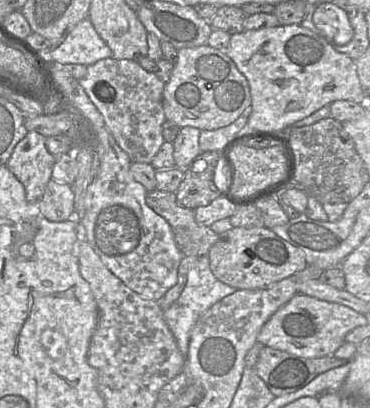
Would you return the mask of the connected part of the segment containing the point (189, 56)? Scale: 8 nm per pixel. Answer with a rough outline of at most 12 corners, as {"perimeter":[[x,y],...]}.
{"perimeter":[[181,48],[163,90],[166,120],[215,130],[251,107],[226,52]]}

